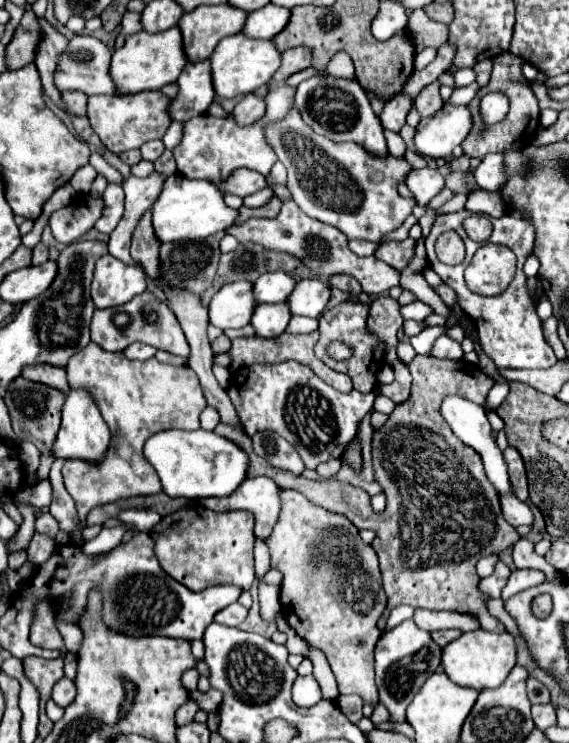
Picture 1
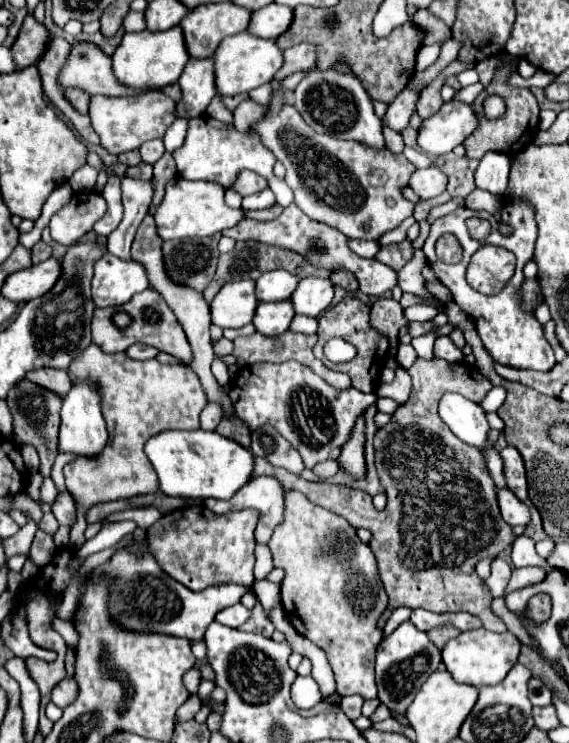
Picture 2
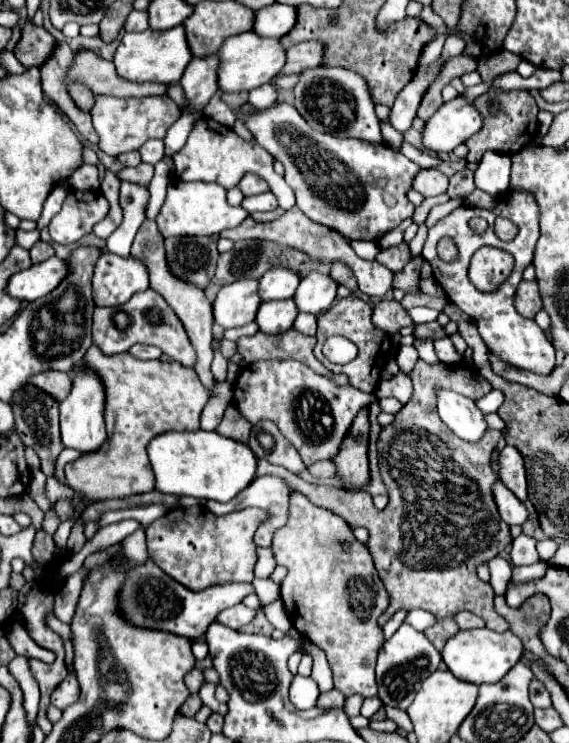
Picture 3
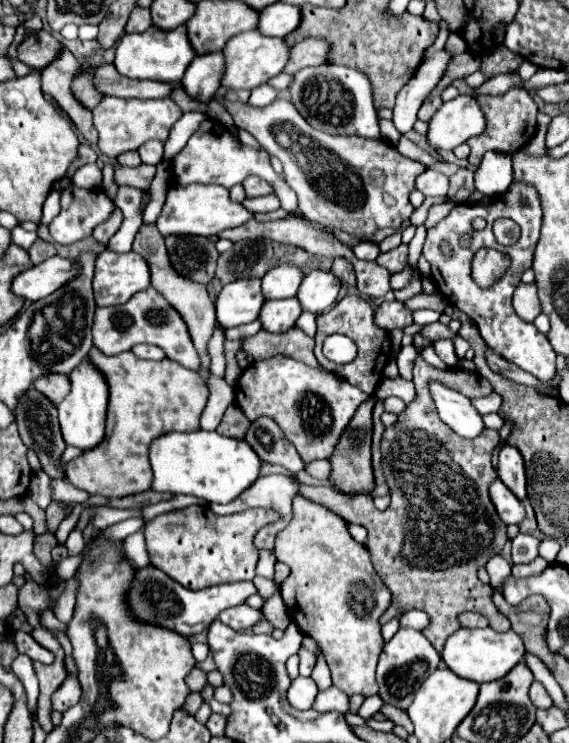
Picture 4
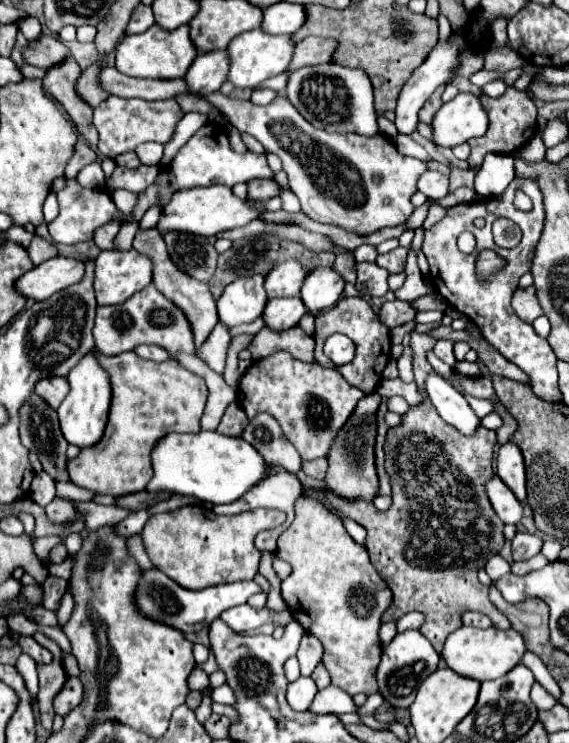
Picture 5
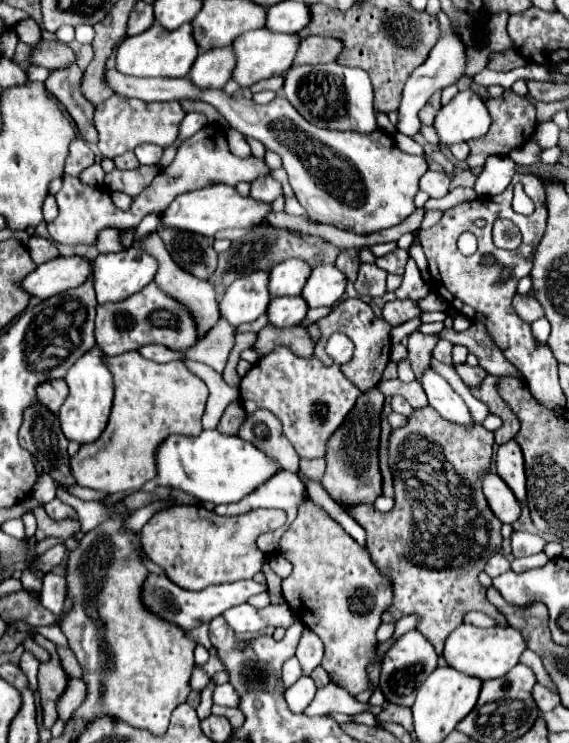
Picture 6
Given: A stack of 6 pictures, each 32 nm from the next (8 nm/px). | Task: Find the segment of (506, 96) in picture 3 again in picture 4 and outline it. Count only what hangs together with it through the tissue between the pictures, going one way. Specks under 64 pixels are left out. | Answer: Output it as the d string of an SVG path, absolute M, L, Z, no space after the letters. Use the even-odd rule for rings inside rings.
M508 90L502 96L478 96L476 98L480 110L484 112L486 118L486 128L480 136L472 136L466 144L470 146L470 156L468 162L470 164L480 164L484 152L492 150L492 152L502 152L502 154L514 154L520 148L524 148L534 136L536 136L536 102L532 100L532 96L526 90Z

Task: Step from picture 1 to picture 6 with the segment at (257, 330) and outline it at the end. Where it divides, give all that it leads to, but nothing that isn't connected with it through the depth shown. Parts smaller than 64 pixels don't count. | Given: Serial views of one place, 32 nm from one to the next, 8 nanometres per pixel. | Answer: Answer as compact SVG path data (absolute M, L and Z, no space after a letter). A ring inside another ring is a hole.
M284 296L284 298L272 298L266 316L268 322L274 328L290 328L298 326L308 312L308 306L304 304L302 296Z

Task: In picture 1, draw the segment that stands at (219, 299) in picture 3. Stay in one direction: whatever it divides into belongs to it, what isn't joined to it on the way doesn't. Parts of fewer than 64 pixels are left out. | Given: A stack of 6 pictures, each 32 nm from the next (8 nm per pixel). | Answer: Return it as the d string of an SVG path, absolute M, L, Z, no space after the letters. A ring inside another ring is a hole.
M236 282L222 286L210 306L208 316L210 324L214 324L220 330L228 328L242 328L250 322L254 304L252 304L252 284L248 282Z

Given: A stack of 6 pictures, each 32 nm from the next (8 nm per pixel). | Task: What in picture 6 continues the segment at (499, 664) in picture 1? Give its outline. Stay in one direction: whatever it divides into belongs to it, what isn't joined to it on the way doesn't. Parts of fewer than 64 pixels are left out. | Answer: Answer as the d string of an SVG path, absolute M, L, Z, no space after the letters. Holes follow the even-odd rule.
M462 624L448 636L442 656L448 662L448 666L452 666L462 674L474 676L478 680L492 680L492 678L504 676L512 666L516 666L524 650L526 650L526 644L522 634L510 626L508 628L494 626L484 630L470 624Z

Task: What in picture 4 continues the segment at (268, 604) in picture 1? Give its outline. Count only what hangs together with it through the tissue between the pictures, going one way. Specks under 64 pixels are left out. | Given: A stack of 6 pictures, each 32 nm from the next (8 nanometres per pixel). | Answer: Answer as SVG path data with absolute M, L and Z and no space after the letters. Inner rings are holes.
M256 576L252 582L256 584L258 594L260 594L264 600L270 600L270 598L278 592L278 586L276 586L274 580L268 580L268 578L260 578L260 576Z

